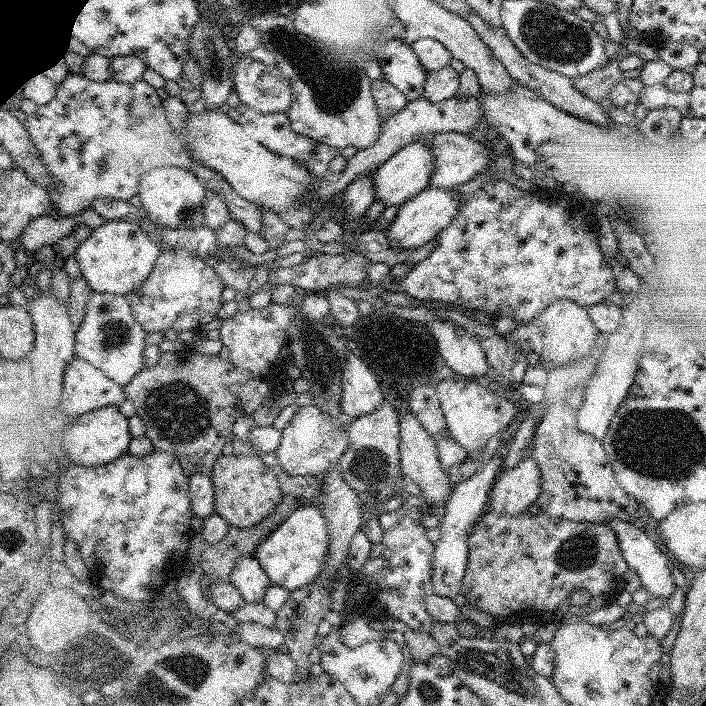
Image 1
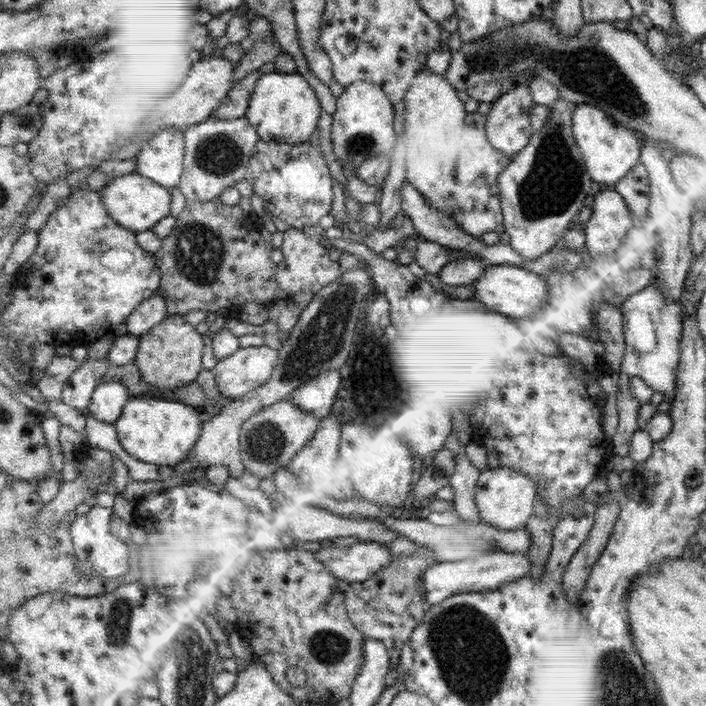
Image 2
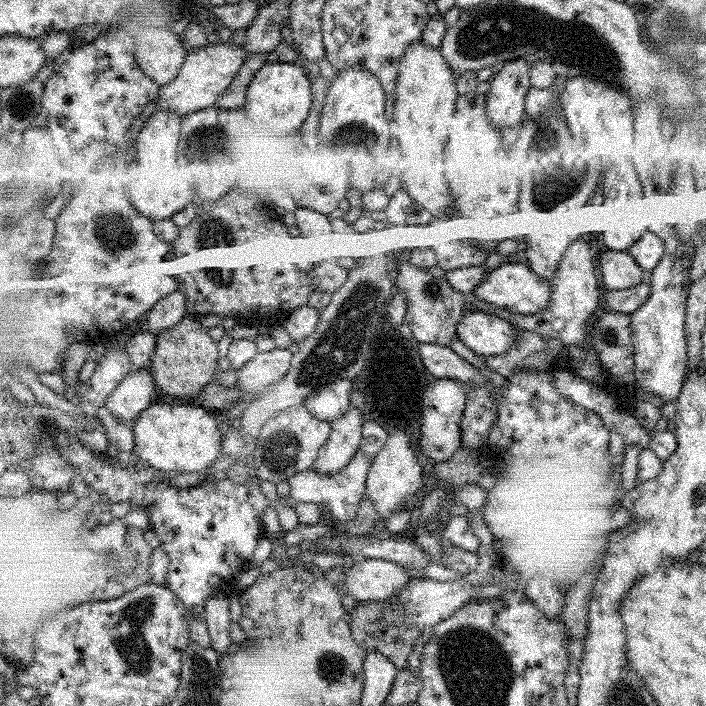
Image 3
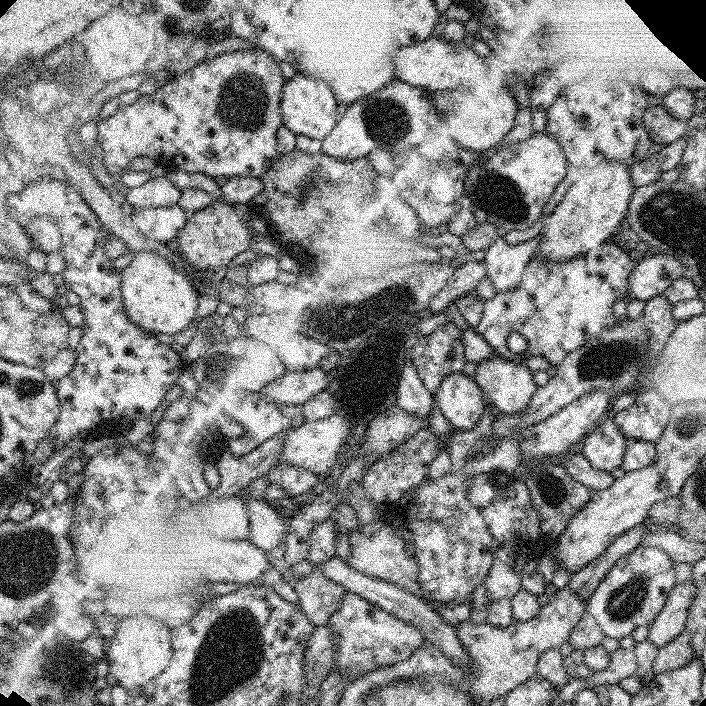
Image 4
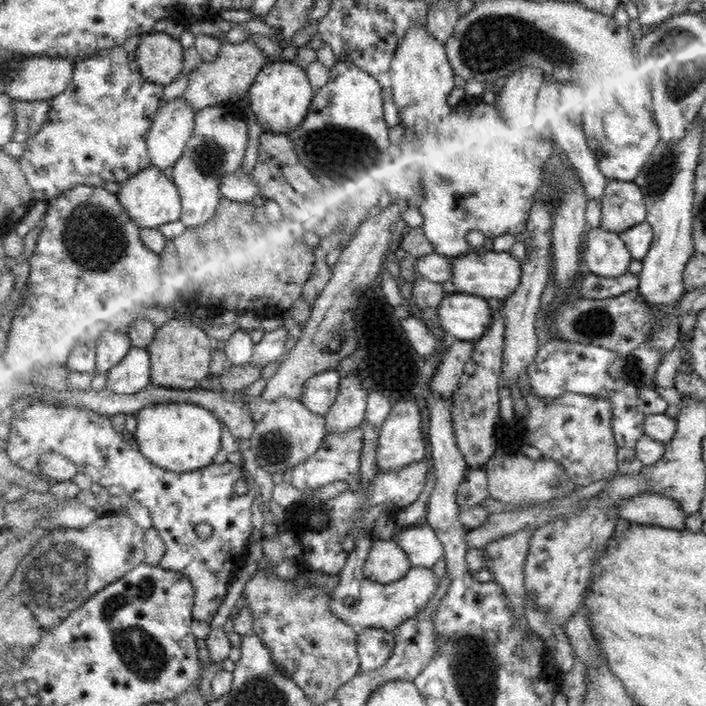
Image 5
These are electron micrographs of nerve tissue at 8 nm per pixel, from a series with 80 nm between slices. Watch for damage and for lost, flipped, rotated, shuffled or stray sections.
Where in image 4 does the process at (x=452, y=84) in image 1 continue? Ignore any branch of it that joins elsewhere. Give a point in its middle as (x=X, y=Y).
(x=605, y=448)

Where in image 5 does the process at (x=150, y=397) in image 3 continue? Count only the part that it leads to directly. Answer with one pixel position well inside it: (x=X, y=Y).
(x=132, y=375)

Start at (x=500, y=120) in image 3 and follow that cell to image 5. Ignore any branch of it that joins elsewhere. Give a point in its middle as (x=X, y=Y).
(x=516, y=102)

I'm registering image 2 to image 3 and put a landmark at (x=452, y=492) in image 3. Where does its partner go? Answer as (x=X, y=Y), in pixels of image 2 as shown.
(x=446, y=475)

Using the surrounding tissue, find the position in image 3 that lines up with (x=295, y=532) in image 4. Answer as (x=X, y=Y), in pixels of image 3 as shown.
(x=443, y=543)

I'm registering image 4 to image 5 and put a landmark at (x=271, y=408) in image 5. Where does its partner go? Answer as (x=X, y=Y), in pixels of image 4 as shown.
(x=245, y=342)

